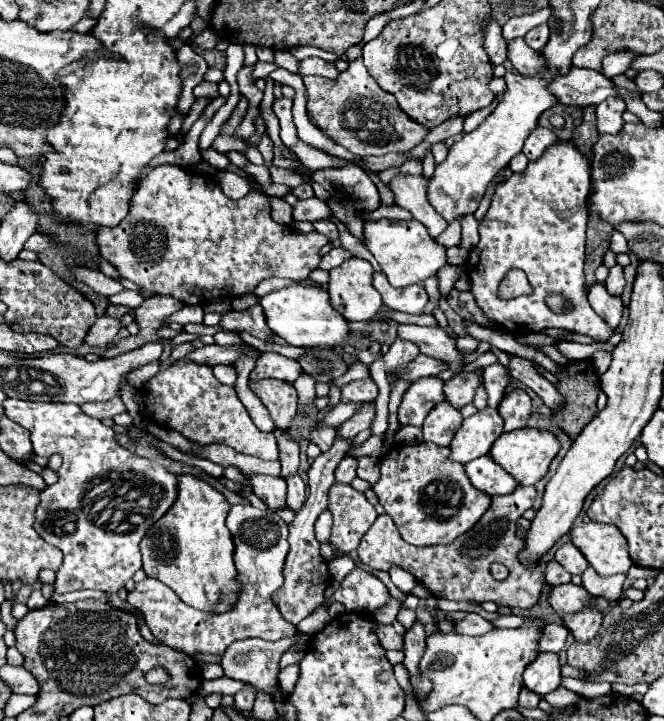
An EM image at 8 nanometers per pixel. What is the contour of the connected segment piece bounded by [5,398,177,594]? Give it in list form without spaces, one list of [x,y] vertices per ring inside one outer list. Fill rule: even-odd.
[[[19,398],[5,400],[5,416],[29,430],[35,454],[61,454],[63,464],[57,472],[59,480],[41,492],[41,502],[35,514],[35,530],[39,536],[63,552],[63,564],[57,570],[55,594],[77,592],[85,588],[117,594],[127,580],[141,568],[139,542],[147,530],[169,510],[177,498],[177,478],[161,464],[135,456],[123,448],[113,428],[101,420],[87,416],[77,404],[63,402],[29,402]]]

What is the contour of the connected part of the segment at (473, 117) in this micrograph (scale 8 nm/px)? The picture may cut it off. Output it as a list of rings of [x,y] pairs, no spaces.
[[[497,96],[487,108],[481,108],[481,110],[477,110],[477,112],[473,112],[473,114],[469,114],[467,118],[465,118],[465,126],[463,126],[463,132],[471,132],[471,130],[475,130],[495,108],[497,108],[497,104],[501,102],[501,96]]]

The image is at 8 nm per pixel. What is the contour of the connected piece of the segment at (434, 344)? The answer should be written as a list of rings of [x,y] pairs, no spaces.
[[[397,324],[397,338],[413,342],[427,356],[453,364],[453,368],[451,368],[453,372],[461,370],[461,364],[457,364],[455,338],[447,336],[445,330],[417,326],[417,324]]]

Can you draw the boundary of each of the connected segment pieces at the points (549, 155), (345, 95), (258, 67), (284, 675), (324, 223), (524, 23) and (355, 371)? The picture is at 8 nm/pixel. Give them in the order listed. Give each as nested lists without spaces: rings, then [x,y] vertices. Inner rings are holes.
[[[557,140],[545,150],[541,160],[529,162],[523,172],[513,174],[497,186],[489,212],[479,226],[481,240],[469,252],[465,268],[471,292],[477,296],[483,312],[493,316],[507,332],[527,334],[543,328],[561,328],[597,340],[607,340],[613,334],[613,330],[589,308],[585,294],[583,262],[589,216],[585,200],[589,190],[589,158],[573,144],[573,140]],[[513,268],[521,268],[527,274],[533,294],[501,300],[497,298],[499,282]],[[551,294],[561,294],[571,308],[553,312],[545,302]]]
[[[363,58],[349,62],[345,72],[339,72],[335,80],[323,76],[303,76],[307,90],[307,114],[311,122],[333,142],[347,148],[357,156],[383,156],[389,152],[407,152],[423,142],[429,134],[425,124],[411,120],[397,104],[397,100],[385,92],[367,72]]]
[[[257,62],[255,66],[253,66],[253,74],[251,74],[251,78],[253,78],[253,82],[255,80],[259,80],[259,78],[265,78],[265,76],[269,76],[273,70],[277,68],[277,64],[267,64],[267,62]]]
[[[291,664],[279,672],[279,686],[281,686],[283,694],[289,696],[293,692],[297,678],[299,678],[299,664]]]
[[[317,220],[317,222],[313,222],[313,226],[315,226],[315,230],[317,232],[321,232],[323,236],[327,236],[331,242],[335,242],[337,238],[339,238],[339,230],[337,230],[337,224],[335,222],[331,222],[331,220]]]
[[[552,8],[539,10],[533,14],[523,15],[520,17],[513,17],[506,22],[502,27],[502,34],[507,43],[514,40],[518,36],[523,38],[527,32],[535,26],[547,23],[552,14]]]
[[[357,360],[355,364],[351,364],[351,368],[347,370],[347,374],[341,376],[341,378],[337,378],[333,384],[335,384],[337,388],[341,388],[341,386],[345,386],[345,384],[357,380],[357,378],[359,378],[359,380],[361,380],[361,378],[369,378],[369,366],[363,364],[361,360]]]

